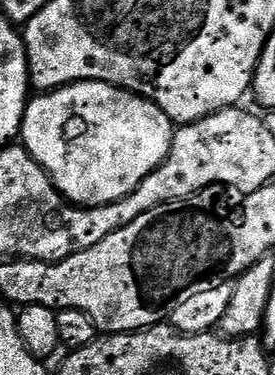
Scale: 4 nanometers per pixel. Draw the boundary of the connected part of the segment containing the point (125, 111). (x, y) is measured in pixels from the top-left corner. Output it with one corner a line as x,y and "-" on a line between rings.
83,80
52,92
36,94
24,109
22,147
48,171
48,177
69,204
101,208
133,192
168,157
174,125
170,117
145,96
137,96
113,84

